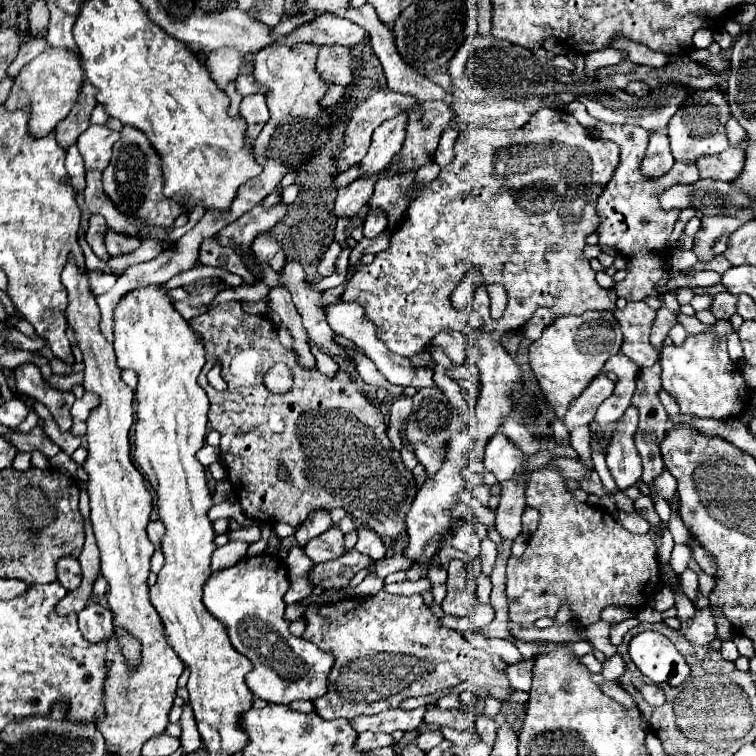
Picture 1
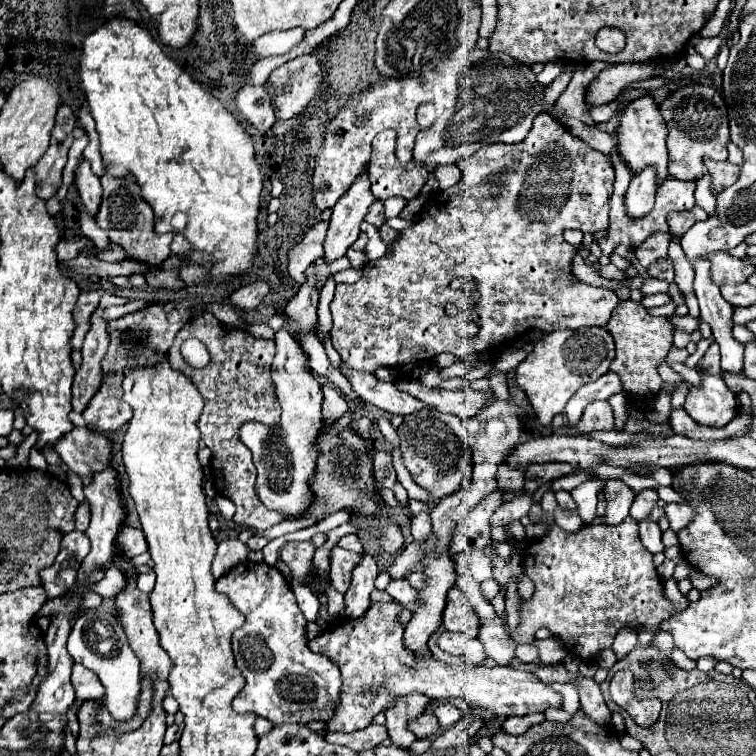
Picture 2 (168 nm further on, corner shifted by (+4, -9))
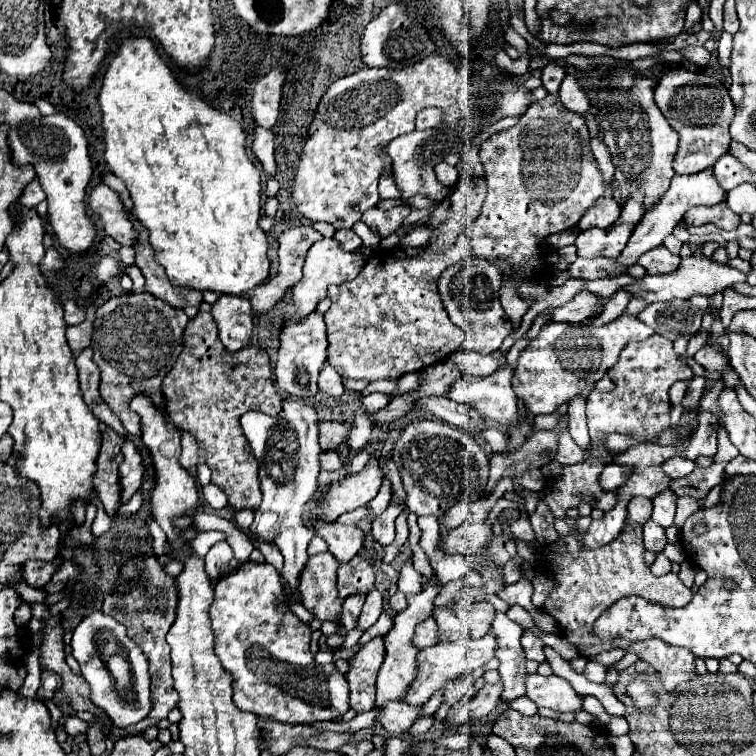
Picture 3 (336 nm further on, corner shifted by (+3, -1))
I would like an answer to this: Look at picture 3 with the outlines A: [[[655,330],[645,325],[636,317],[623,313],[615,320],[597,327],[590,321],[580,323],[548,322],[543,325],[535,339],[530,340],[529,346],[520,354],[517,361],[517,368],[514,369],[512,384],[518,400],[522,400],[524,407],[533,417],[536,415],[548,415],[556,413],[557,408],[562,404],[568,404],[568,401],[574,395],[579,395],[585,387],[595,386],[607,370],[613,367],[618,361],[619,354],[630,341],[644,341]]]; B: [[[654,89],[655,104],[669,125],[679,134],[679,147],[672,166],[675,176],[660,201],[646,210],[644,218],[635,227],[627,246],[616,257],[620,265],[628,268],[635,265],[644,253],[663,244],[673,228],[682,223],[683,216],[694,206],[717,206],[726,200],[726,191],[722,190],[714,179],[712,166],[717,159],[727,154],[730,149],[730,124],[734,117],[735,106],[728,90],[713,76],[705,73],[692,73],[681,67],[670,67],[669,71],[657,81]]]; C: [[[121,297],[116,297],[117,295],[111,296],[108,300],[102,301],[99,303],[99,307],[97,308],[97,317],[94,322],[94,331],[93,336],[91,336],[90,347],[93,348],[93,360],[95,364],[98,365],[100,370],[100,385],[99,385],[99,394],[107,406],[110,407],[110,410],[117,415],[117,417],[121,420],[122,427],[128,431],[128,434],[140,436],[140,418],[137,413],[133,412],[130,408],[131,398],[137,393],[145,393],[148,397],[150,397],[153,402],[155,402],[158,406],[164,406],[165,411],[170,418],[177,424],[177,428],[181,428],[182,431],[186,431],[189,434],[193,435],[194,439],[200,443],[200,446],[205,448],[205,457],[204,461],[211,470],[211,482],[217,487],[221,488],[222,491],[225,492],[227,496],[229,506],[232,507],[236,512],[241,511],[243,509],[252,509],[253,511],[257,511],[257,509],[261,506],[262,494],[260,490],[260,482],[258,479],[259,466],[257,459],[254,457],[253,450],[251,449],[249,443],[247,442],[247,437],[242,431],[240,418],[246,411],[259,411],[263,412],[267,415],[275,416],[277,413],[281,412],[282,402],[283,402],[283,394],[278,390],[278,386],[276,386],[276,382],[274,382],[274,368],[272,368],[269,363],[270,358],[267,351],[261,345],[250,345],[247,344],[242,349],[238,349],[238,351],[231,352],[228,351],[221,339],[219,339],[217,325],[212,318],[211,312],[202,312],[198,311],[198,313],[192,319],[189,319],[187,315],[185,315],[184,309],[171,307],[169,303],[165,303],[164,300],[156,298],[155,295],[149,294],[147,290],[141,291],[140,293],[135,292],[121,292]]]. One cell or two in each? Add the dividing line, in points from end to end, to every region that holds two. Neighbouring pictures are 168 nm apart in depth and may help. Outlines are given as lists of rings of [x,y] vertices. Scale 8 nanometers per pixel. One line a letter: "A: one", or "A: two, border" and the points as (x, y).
A: one
B: two, border (711, 168), (693, 173), (675, 174)
C: two, border (189, 319), (182, 331), (182, 349), (161, 381), (163, 404)

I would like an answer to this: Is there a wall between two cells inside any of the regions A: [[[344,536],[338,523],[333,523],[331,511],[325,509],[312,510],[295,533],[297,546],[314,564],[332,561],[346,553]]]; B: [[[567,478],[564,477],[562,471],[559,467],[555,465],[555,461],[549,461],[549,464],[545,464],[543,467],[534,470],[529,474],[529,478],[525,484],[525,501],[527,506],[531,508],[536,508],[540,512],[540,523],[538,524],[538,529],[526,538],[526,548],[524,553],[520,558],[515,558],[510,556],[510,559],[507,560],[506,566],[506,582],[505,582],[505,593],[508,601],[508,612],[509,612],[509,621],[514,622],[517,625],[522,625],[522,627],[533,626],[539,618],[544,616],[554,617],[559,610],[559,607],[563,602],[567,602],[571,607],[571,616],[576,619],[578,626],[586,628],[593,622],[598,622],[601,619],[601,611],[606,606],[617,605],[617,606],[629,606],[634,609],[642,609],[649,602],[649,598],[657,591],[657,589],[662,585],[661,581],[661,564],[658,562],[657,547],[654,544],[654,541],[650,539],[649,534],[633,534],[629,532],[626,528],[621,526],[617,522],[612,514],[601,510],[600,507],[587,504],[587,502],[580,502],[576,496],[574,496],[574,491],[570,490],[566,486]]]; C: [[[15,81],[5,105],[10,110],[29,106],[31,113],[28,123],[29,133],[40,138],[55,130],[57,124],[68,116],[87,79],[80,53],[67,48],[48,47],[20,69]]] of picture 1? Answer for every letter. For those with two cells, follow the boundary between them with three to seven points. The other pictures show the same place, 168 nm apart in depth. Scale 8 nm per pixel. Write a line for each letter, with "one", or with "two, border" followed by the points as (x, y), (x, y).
A: two, border (333, 523), (318, 536), (302, 547)
B: one
C: one

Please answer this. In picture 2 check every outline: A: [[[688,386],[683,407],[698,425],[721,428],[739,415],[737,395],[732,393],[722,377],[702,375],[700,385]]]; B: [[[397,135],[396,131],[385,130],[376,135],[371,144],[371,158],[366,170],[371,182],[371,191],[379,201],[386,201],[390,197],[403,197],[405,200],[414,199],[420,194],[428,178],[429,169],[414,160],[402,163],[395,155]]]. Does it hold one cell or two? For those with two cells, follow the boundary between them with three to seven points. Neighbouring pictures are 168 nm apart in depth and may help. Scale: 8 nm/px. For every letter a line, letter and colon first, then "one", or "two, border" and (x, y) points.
A: one
B: one

